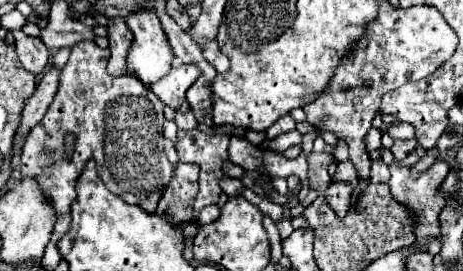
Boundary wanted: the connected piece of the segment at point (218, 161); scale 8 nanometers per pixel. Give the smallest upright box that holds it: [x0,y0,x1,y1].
[175,129,229,219]

